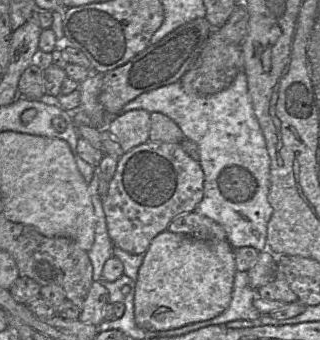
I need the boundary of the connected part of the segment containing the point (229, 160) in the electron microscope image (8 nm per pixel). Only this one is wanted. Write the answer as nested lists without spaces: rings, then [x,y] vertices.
[[[241,71],[230,86],[209,96],[199,96],[186,92],[180,82],[145,92],[126,104],[120,114],[134,109],[144,109],[149,113],[159,112],[171,118],[181,129],[184,138],[195,142],[199,148],[199,163],[204,172],[203,198],[194,212],[204,215],[220,224],[234,249],[253,247],[257,251],[267,249],[267,224],[272,215],[269,203],[270,158],[260,125],[254,114],[248,92],[246,74]]]

